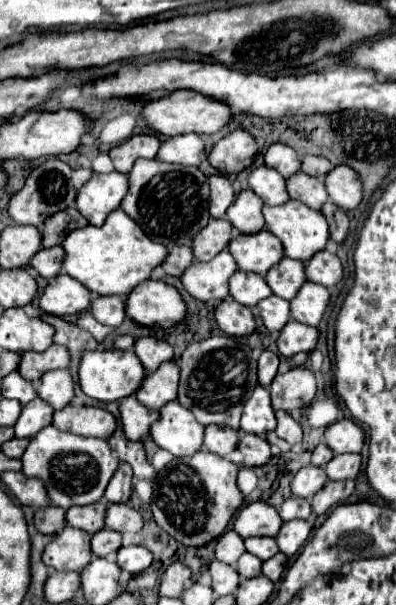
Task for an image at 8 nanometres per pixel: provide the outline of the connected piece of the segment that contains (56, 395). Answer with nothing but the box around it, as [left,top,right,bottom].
[37,369,75,409]

